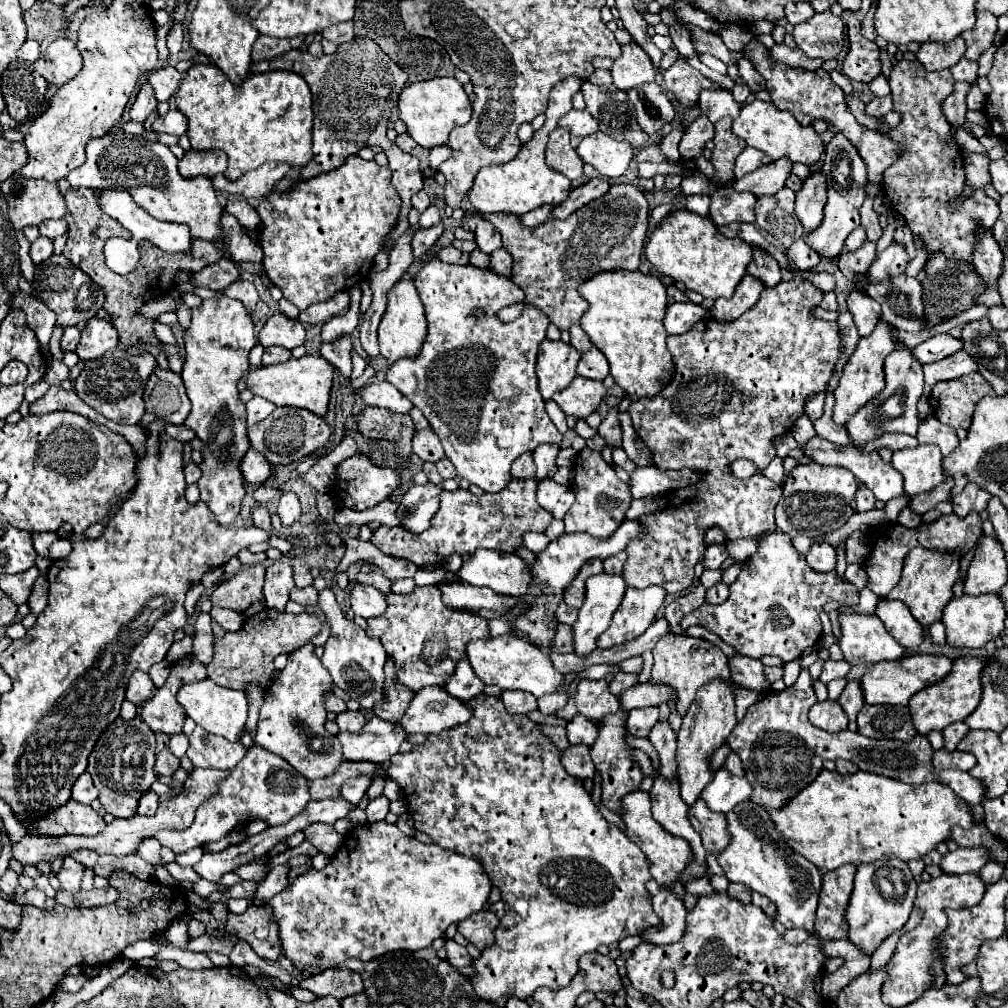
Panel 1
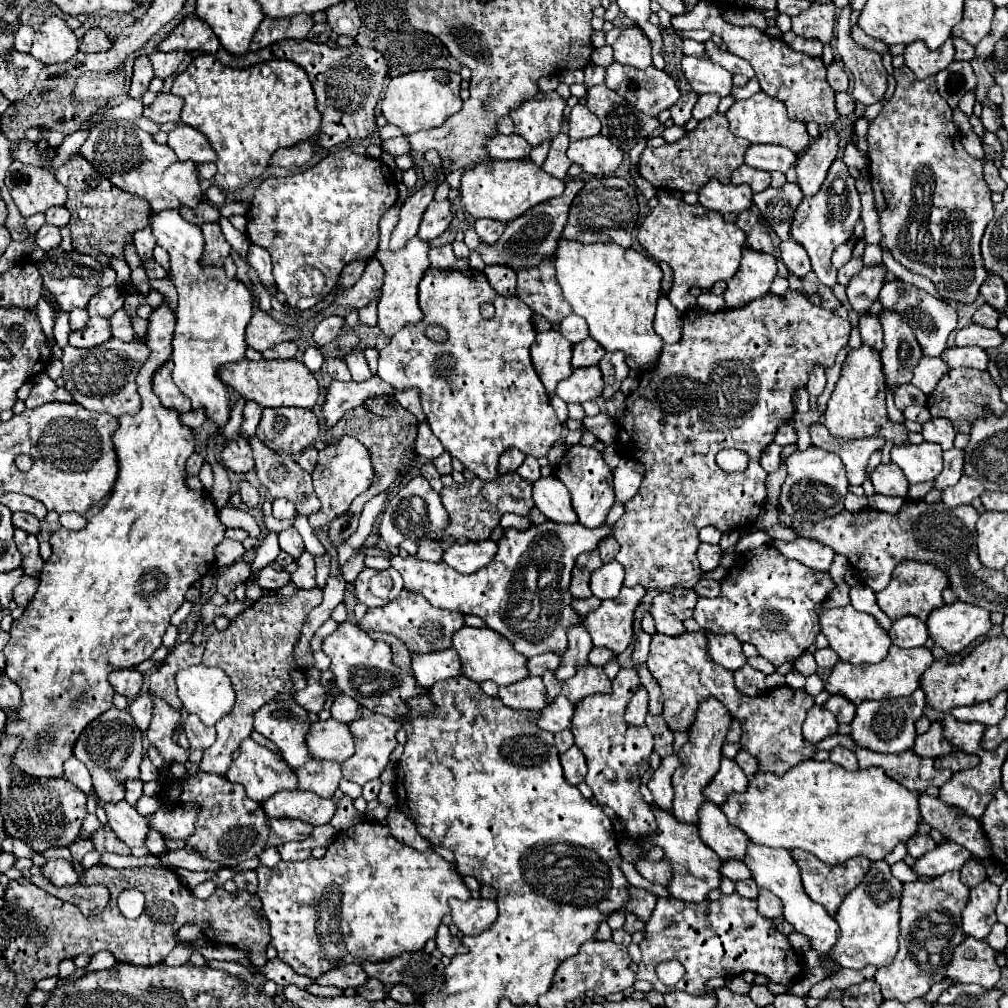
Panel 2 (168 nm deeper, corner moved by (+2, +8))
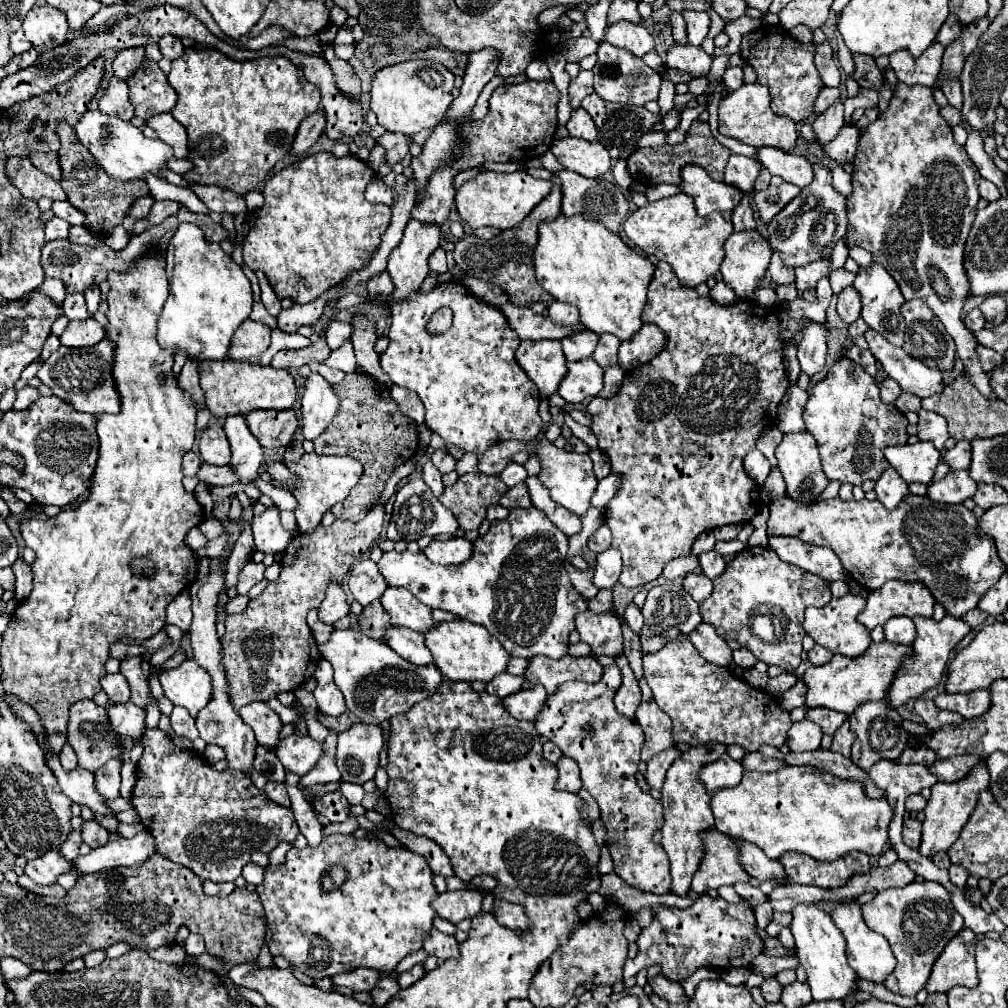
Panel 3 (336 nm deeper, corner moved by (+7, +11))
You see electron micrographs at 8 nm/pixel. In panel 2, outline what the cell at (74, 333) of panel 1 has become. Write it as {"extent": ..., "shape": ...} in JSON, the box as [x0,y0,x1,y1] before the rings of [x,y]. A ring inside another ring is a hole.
{"extent":[69,309,87,331],"shape":[[[73,309],[71,315],[69,315],[69,325],[71,325],[71,331],[77,331],[77,329],[83,329],[87,325],[87,311],[85,309]]]}

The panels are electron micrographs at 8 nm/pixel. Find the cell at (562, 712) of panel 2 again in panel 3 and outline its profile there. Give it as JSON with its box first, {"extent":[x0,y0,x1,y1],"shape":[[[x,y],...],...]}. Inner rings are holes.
{"extent":[502,686,548,720],"shape":[[[540,686],[534,688],[522,688],[520,692],[514,692],[512,696],[506,696],[502,700],[504,708],[508,708],[510,716],[514,716],[516,720],[536,720],[536,714],[540,712],[540,708],[544,706],[544,700],[548,698],[546,690]]]}

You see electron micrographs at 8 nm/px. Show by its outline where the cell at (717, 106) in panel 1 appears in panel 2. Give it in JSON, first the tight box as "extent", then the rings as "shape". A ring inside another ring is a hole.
{"extent":[681,57,733,97],"shape":[[[683,57],[681,69],[691,89],[697,95],[705,95],[705,93],[717,93],[721,97],[731,95],[733,79],[731,79],[731,73],[725,71],[721,65],[713,61],[697,59],[697,57]]]}

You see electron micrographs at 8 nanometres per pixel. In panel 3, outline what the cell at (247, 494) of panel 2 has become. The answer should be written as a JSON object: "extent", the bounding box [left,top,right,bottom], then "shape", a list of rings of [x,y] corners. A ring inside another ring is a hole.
{"extent":[196,464,238,486],"shape":[[[202,464],[200,472],[196,474],[196,478],[198,478],[198,482],[202,482],[206,486],[228,486],[228,484],[238,482],[236,474],[232,474],[230,466],[208,466],[208,464]]]}

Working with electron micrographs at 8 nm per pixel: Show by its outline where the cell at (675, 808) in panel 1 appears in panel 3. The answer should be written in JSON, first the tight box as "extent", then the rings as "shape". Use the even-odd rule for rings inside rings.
{"extent":[644,746,682,790],"shape":[[[672,746],[672,748],[668,748],[668,750],[664,750],[664,752],[656,754],[656,756],[652,756],[650,762],[648,762],[648,770],[644,772],[646,782],[648,782],[652,788],[660,790],[662,784],[664,784],[664,776],[666,776],[666,772],[668,772],[668,768],[672,766],[672,762],[674,762],[680,754],[682,754],[682,752],[680,752],[676,746]]]}

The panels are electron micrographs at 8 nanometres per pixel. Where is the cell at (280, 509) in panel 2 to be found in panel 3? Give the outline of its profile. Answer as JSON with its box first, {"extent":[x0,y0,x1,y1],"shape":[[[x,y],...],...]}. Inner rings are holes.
{"extent":[252,508,292,554],"shape":[[[268,508],[264,514],[252,518],[252,534],[256,550],[264,554],[284,552],[288,542],[292,540],[292,534],[282,528],[276,508]]]}

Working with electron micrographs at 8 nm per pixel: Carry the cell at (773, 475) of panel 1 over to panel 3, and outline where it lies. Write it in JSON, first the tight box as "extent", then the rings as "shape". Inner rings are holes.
{"extent":[744,448,770,484],"shape":[[[754,448],[744,456],[744,470],[748,472],[748,476],[752,476],[752,480],[756,480],[756,484],[762,484],[770,474],[770,464],[766,456],[758,448]]]}

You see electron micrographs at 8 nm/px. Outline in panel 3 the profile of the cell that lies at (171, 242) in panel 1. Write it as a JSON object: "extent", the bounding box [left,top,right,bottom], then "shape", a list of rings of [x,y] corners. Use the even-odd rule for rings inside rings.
{"extent":[158,224,252,358],"shape":[[[180,224],[166,248],[166,274],[170,296],[158,320],[158,342],[162,348],[184,350],[188,356],[224,358],[232,334],[250,316],[252,288],[242,268],[220,248],[204,240],[196,224]]]}

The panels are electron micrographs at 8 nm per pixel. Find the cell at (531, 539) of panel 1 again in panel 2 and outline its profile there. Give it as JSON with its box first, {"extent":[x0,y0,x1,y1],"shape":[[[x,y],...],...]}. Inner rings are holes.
{"extent":[501,513,531,531],"shape":[[[513,513],[501,517],[501,527],[515,527],[515,529],[525,531],[525,527],[529,527],[529,525],[531,525],[529,517],[521,517],[521,515],[513,515]]]}

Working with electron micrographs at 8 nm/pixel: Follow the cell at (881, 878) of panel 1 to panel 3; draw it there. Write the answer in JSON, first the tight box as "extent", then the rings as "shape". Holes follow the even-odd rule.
{"extent":[832,902,896,984],"shape":[[[844,902],[838,904],[832,912],[832,920],[836,922],[836,926],[840,928],[842,936],[846,938],[846,956],[848,956],[848,964],[852,966],[852,970],[858,974],[860,980],[868,980],[874,984],[884,984],[884,980],[890,976],[890,972],[896,968],[896,958],[892,956],[890,944],[884,940],[884,936],[876,934],[874,930],[870,930],[860,914],[860,904],[856,902]]]}

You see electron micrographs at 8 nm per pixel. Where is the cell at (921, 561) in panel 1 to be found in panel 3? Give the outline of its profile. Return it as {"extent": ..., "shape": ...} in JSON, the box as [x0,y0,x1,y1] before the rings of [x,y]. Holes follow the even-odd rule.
{"extent":[856,580,934,630],"shape":[[[890,580],[878,590],[872,590],[866,598],[866,608],[856,618],[868,630],[876,626],[884,626],[894,616],[924,616],[930,618],[934,612],[934,598],[918,582],[900,582]]]}

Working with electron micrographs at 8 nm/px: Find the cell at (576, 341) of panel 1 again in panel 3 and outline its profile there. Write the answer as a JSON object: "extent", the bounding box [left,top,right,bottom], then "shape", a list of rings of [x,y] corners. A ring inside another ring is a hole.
{"extent":[548,302,578,326],"shape":[[[552,302],[552,306],[548,308],[548,316],[556,322],[556,324],[562,324],[562,326],[572,326],[572,324],[578,324],[578,310],[576,306],[570,306],[570,304],[564,304],[564,302]]]}

